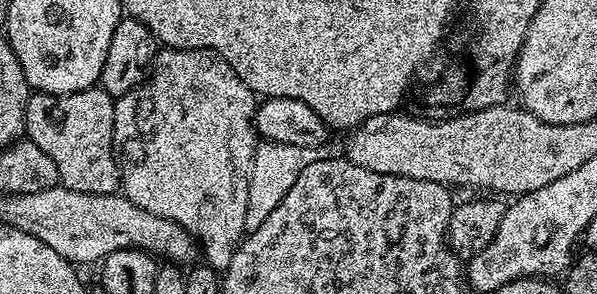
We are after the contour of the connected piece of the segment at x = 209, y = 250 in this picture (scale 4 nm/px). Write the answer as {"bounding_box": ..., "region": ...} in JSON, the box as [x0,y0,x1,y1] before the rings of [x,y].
{"bounding_box":[112,48,258,271],"region":[[[161,48],[157,52],[156,60],[150,66],[150,72],[142,85],[136,86],[135,89],[128,93],[123,93],[120,97],[115,98],[116,106],[114,107],[114,131],[112,132],[112,148],[116,151],[116,159],[120,166],[120,189],[123,196],[130,199],[142,211],[150,211],[154,215],[162,215],[162,219],[170,219],[178,223],[198,242],[202,250],[203,260],[211,265],[217,271],[223,271],[230,267],[230,259],[234,259],[234,251],[239,247],[246,230],[246,207],[248,206],[248,184],[250,183],[250,171],[254,163],[254,155],[258,144],[258,134],[254,124],[256,115],[256,106],[258,104],[257,94],[252,92],[246,83],[222,59],[211,49],[170,49]]]}

